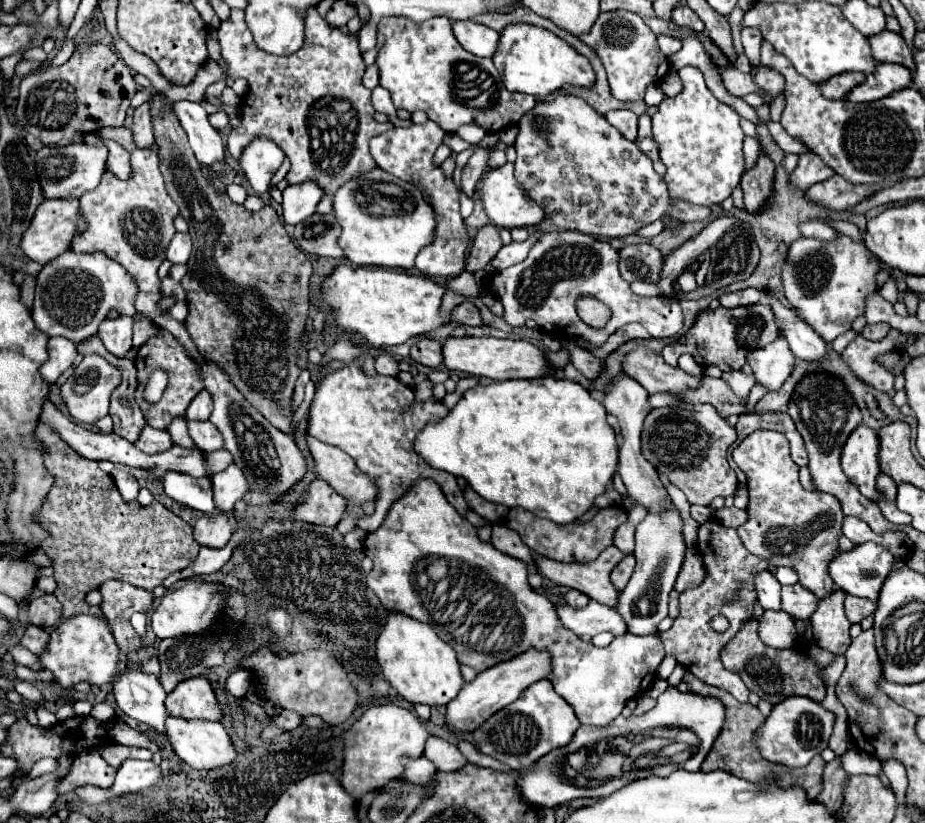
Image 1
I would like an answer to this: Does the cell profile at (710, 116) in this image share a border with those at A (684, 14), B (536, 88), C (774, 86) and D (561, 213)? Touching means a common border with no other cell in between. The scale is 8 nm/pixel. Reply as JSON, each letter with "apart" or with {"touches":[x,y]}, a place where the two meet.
{"A":"apart","B":"apart","C":"apart","D":{"touches":[680,200]}}

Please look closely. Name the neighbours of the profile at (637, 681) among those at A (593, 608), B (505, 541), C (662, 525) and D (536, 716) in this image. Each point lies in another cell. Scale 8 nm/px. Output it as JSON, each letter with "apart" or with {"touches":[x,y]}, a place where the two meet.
{"A":{"touches":[564,626]},"B":{"touches":[508,554]},"C":{"touches":[641,635]},"D":{"touches":[564,700]}}

